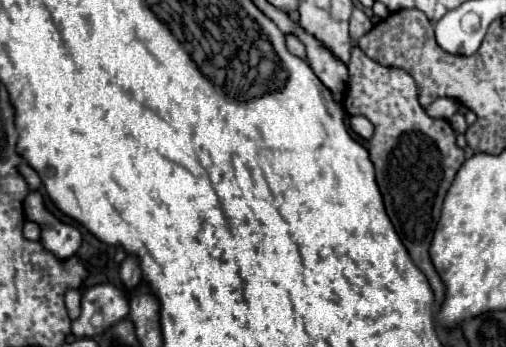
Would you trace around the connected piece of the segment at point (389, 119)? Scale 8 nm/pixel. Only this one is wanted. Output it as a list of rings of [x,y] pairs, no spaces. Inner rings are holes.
[[[353,46],[347,68],[349,84],[341,104],[347,114],[365,116],[375,126],[375,134],[369,142],[369,158],[375,166],[387,216],[413,262],[427,276],[435,292],[435,306],[441,308],[445,300],[445,284],[429,258],[429,246],[441,216],[445,194],[465,160],[465,152],[457,146],[451,124],[443,118],[431,118],[419,106],[417,84],[409,72],[371,60],[359,46]]]

